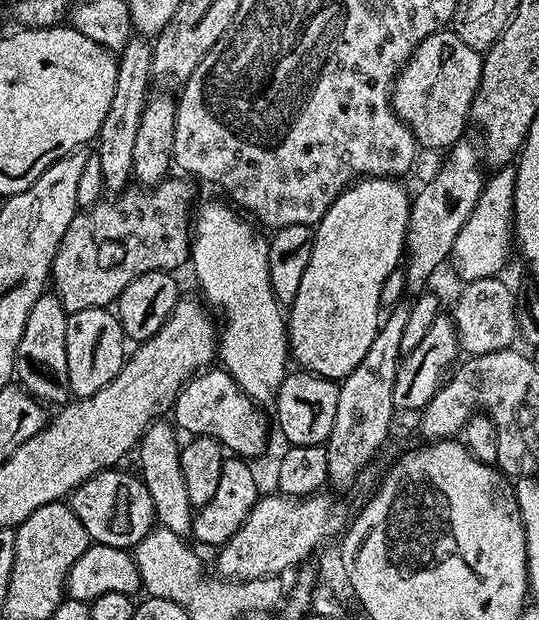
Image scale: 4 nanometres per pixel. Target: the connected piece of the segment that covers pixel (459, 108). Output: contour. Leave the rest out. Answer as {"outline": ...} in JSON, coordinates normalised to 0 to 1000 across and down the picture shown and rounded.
{"outline":[[[824,48],[796,55],[766,81],[759,100],[740,115],[740,124],[725,142],[725,171],[733,176],[733,185],[763,205],[763,215],[770,218],[772,234],[792,239],[822,239],[833,242],[848,227],[861,224],[859,213],[870,206],[874,194],[874,173],[878,158],[885,152],[885,139],[892,132],[892,113],[896,111],[896,90],[878,74],[863,74],[855,61],[848,61],[842,48]]]}

